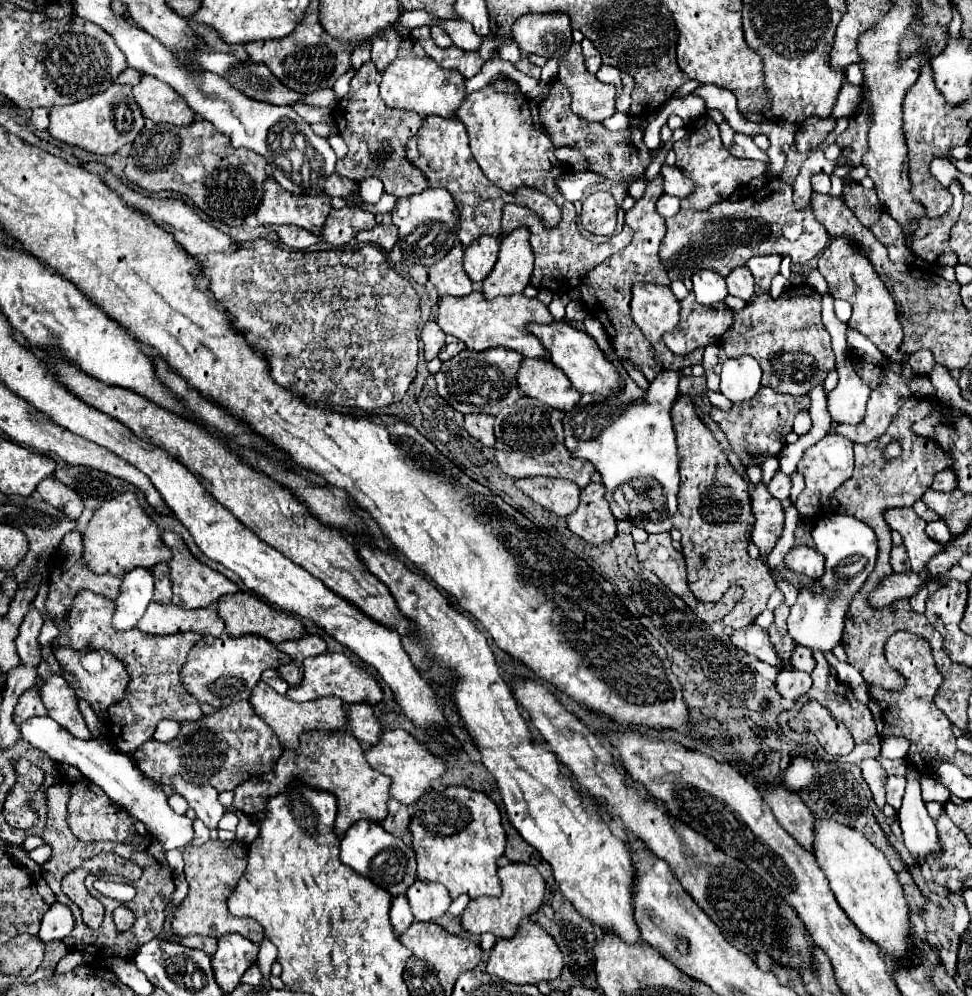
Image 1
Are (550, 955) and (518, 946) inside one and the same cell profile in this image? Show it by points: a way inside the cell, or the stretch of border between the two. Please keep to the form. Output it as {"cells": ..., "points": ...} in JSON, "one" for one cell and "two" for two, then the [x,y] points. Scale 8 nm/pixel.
{"cells":"one","points":[[534,950]]}

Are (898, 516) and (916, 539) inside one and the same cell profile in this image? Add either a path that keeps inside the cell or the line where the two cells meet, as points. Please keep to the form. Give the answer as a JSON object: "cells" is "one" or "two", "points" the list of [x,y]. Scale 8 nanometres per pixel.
{"cells":"one","points":[[902,523],[913,532]]}

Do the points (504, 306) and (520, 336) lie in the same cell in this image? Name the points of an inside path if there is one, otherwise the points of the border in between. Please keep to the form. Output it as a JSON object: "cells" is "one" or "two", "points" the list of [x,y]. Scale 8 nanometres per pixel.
{"cells":"one","points":[[501,325]]}

